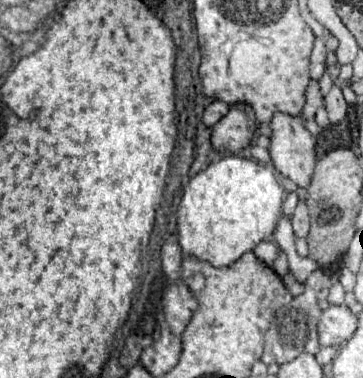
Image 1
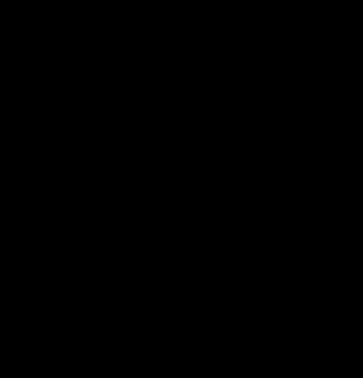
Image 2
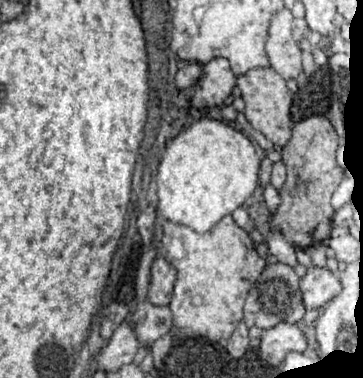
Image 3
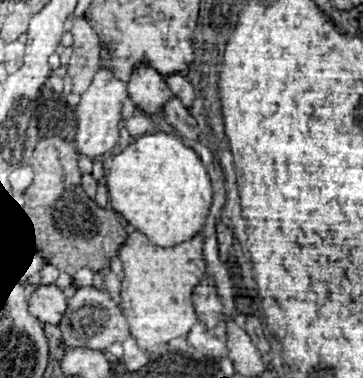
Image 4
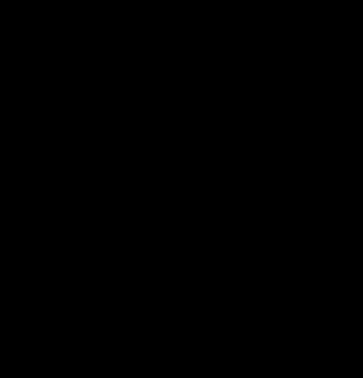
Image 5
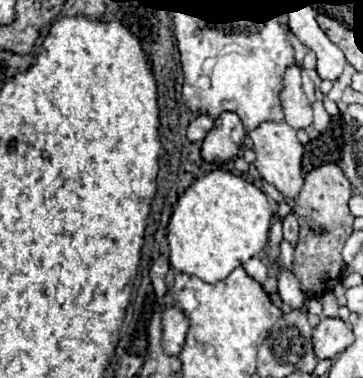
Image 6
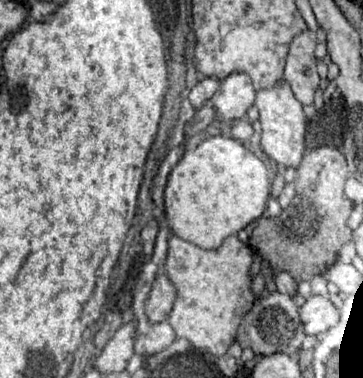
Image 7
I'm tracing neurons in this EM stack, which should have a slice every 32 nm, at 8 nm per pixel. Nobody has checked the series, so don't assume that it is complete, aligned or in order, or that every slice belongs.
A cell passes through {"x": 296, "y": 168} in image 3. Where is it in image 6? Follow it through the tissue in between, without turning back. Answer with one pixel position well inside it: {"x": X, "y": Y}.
{"x": 323, "y": 213}

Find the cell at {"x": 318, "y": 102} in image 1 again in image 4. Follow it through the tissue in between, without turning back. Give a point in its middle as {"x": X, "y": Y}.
{"x": 83, "y": 63}

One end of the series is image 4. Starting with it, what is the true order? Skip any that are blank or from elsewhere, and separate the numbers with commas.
4, 7, 3, 6, 1

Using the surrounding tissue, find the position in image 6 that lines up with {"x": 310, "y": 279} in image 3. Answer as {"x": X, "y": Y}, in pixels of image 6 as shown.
{"x": 323, "y": 329}

